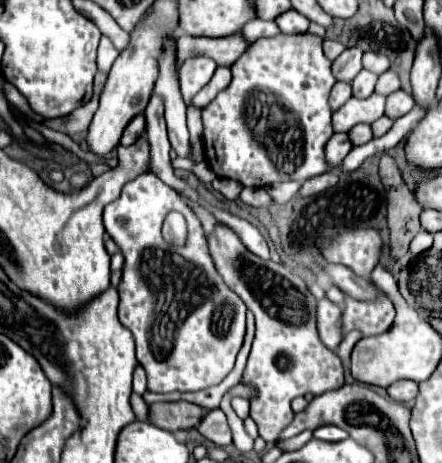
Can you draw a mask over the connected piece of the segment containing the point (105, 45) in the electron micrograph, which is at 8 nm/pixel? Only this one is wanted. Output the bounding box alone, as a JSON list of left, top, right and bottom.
[98,35,120,71]

